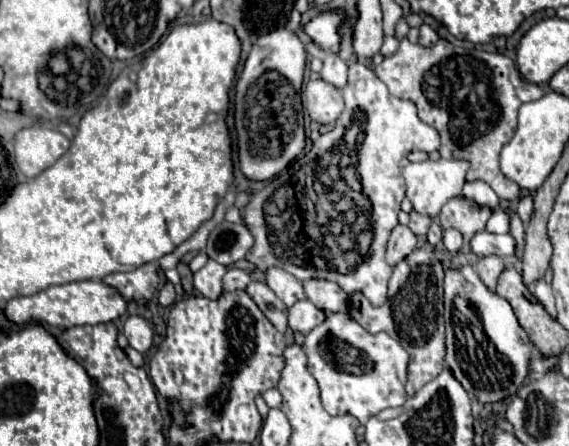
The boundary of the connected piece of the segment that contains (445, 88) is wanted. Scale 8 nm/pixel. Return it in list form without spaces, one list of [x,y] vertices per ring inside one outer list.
[[[401,39],[401,47],[393,57],[385,57],[381,65],[375,67],[377,77],[387,85],[389,93],[399,99],[409,99],[415,103],[419,119],[437,129],[441,135],[441,157],[443,159],[465,159],[471,163],[467,171],[467,181],[481,179],[491,185],[493,191],[505,201],[517,201],[521,197],[521,187],[509,181],[499,169],[499,153],[505,143],[511,141],[517,129],[517,111],[525,101],[537,101],[543,97],[543,89],[535,83],[529,83],[521,77],[515,63],[501,53],[487,51],[467,51],[463,47],[451,45],[447,39],[439,39],[433,47],[413,45],[407,39]]]

